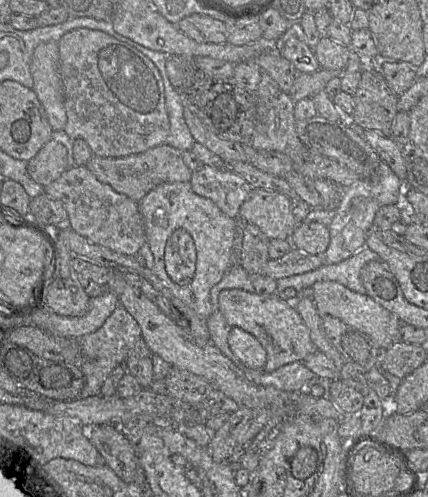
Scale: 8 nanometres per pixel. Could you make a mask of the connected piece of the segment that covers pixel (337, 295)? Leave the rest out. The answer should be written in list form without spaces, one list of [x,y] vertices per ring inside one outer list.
[[[318,281],[311,287],[311,299],[319,315],[331,316],[367,334],[381,349],[401,341],[403,323],[368,295],[356,293],[334,281]]]

